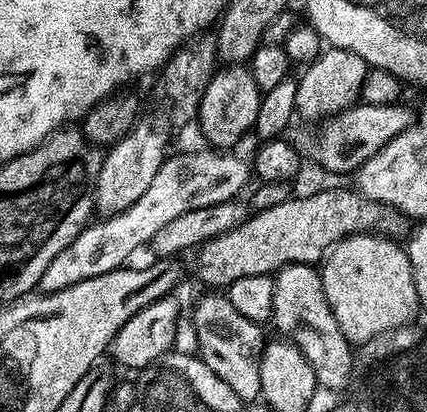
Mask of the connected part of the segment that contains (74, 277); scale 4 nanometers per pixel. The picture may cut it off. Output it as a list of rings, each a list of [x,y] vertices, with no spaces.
[[[225,149],[204,150],[189,151],[186,155],[170,154],[159,173],[155,173],[147,193],[143,193],[135,205],[90,222],[79,233],[79,237],[75,237],[67,249],[60,251],[51,265],[47,265],[39,284],[40,290],[55,293],[59,289],[79,285],[79,281],[84,279],[99,277],[103,273],[111,273],[116,267],[124,267],[144,243],[145,246],[152,244],[155,233],[159,233],[163,225],[171,225],[175,217],[191,209],[203,209],[207,205],[238,198],[249,175],[251,179],[250,164],[233,155],[237,153]]]

